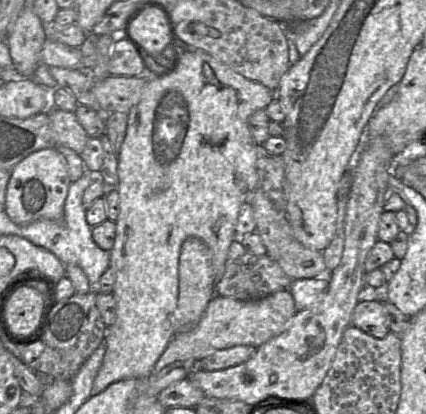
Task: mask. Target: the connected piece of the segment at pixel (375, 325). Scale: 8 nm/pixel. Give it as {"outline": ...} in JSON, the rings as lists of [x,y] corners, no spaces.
{"outline":[[[358,301],[351,324],[375,338],[384,338],[390,332],[384,303],[380,301]]]}

